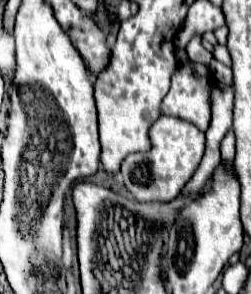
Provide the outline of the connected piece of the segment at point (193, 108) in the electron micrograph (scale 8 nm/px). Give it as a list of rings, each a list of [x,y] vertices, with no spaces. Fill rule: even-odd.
[[[192,64],[178,66],[172,76],[172,88],[162,102],[162,114],[170,114],[182,120],[188,120],[200,130],[206,130],[210,124],[210,91],[213,78],[209,68]],[[192,68],[200,78],[192,76]]]

